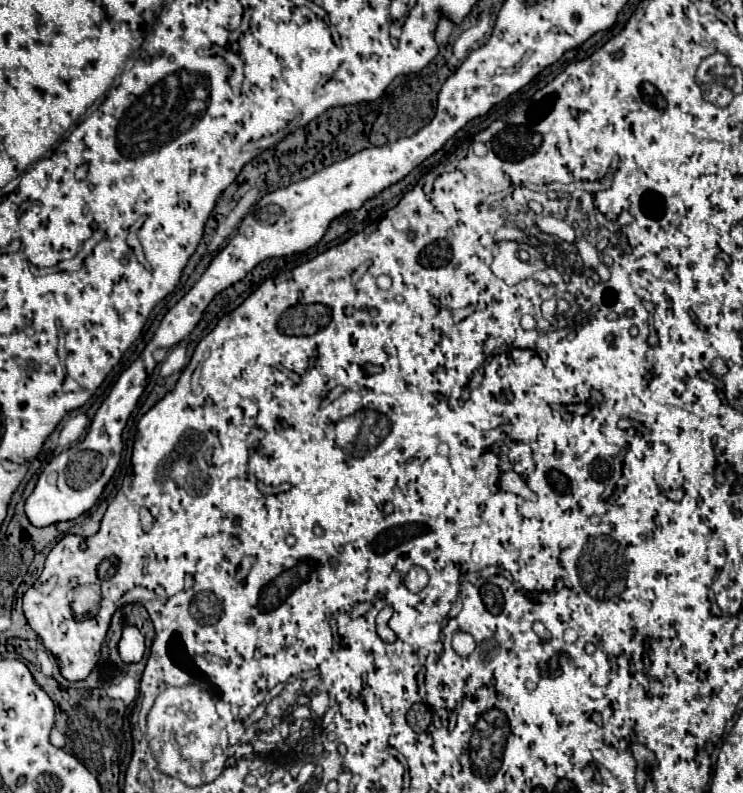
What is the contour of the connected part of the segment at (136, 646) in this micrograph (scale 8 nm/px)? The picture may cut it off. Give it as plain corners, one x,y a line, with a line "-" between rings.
126,626
124,632
122,632
122,640
118,644
118,652
120,652
120,658
126,662
126,664
134,664
134,662
140,662
142,656
144,656
144,636
138,632
138,628
134,626

